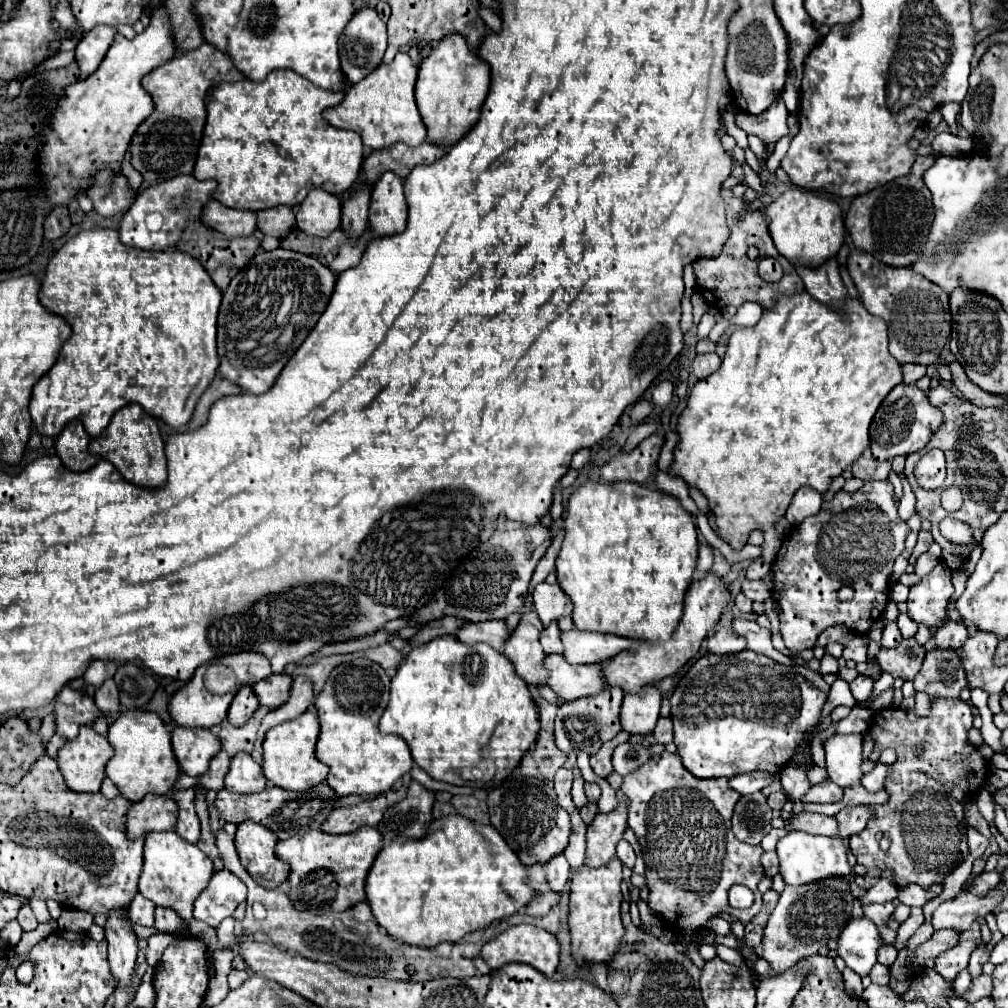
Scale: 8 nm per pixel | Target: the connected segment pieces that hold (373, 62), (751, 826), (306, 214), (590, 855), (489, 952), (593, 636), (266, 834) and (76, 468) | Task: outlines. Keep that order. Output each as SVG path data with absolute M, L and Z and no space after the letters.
M371 6L355 10L353 18L345 26L341 38L339 38L339 58L341 58L341 68L343 74L347 76L349 84L359 82L367 74L371 74L383 60L387 48L387 32L385 32L385 22L379 18L377 10Z
M755 792L755 794L749 794L749 796L741 796L737 806L735 806L735 812L733 812L733 834L741 840L741 842L747 842L747 844L761 844L763 836L771 830L771 808L767 804L767 798L763 796L763 792Z
M313 188L297 210L297 228L305 234L327 236L341 224L341 200L323 188Z
M617 792L619 808L611 814L597 814L593 824L587 828L587 854L585 854L585 866L599 868L605 866L609 860L615 858L615 846L623 838L623 832L627 828L625 810L623 804L625 798L621 792Z
M521 924L521 926L511 926L509 930L505 930L503 934L499 934L495 940L487 942L481 950L481 958L495 970L495 968L501 968L509 962L519 962L519 964L529 964L533 966L535 970L539 970L541 974L545 974L547 978L551 978L557 970L557 964L559 964L559 942L557 938L543 930L543 928L537 928L537 926L527 926L527 924Z
M577 628L561 632L561 640L565 646L563 656L569 664L597 664L629 650L629 646L637 646L637 642L629 638L599 632L581 632Z
M241 822L235 834L235 846L241 858L241 864L249 876L263 888L277 888L289 876L289 864L281 862L275 856L277 836L255 822Z
M73 420L65 426L55 442L57 456L61 458L63 466L73 472L85 472L95 466L97 456L89 454L89 434L81 426L81 422Z

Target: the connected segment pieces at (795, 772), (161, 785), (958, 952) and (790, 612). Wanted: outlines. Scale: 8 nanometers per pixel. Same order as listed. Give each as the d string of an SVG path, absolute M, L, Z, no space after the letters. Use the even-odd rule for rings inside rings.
M785 766L785 770L781 770L779 776L781 776L783 790L787 794L791 794L795 800L801 800L801 796L811 788L809 786L809 780L807 780L807 772L801 770L801 768Z
M145 710L121 712L109 726L107 740L115 750L115 756L107 764L107 776L129 802L137 802L145 794L167 794L173 788L179 764L171 750L171 736L157 714Z
M959 940L953 948L945 950L945 954L939 954L935 958L935 970L949 982L955 980L955 976L967 968L969 964L969 956L971 952L975 950L975 942L969 942L969 940Z
M889 480L883 482L865 482L865 486L853 494L839 492L831 502L825 502L817 516L805 518L791 536L783 542L781 550L777 552L777 560L773 562L773 580L775 592L773 600L779 604L779 620L781 620L781 634L785 646L799 654L805 648L813 648L819 634L829 628L843 624L847 628L855 628L859 620L877 620L889 602L889 576L893 572L895 558L905 548L905 538L911 532L907 522L903 522L897 514L899 500L895 498L893 484ZM843 586L851 586L855 596L847 602L837 598L837 590Z

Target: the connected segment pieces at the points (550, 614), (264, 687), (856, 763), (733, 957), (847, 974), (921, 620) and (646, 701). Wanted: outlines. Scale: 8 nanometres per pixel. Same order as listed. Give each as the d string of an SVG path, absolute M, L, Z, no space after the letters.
M541 582L535 588L533 606L535 606L543 626L549 626L553 620L559 620L561 616L569 616L573 610L571 600L561 590L561 586L559 584L547 584L547 582Z
M271 674L269 678L257 682L253 690L263 706L275 710L287 702L291 684L293 684L293 678L289 674Z
M833 734L823 738L827 772L841 788L861 780L861 734Z
M717 946L717 956L721 960L725 960L725 962L731 962L735 966L743 966L745 968L745 958L737 950L731 950L727 946Z
M846 967L842 973L845 992L849 992L849 996L853 998L861 998L863 986L861 986L861 978L855 974L850 968Z
M937 564L935 570L923 578L921 584L909 590L907 614L917 624L937 628L945 622L947 602L951 596L953 596L951 570L943 564Z
M647 686L637 694L625 694L619 712L621 728L627 734L651 734L659 720L661 698L657 686Z

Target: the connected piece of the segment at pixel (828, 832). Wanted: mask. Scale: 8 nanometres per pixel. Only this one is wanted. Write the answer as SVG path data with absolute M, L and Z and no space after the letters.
M801 812L799 816L793 816L787 824L789 832L799 830L799 832L807 832L807 834L819 834L819 836L835 836L837 832L837 822L835 818L817 814L817 812Z

